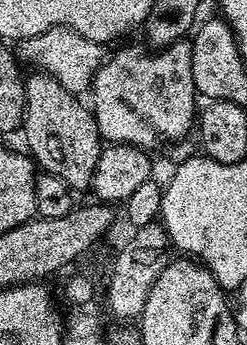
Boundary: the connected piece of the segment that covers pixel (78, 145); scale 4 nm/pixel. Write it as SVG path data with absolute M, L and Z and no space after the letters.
M28 72L23 87L25 111L21 134L27 140L26 152L42 172L57 175L57 179L64 181L72 191L90 190L101 148L94 112L84 102L83 106L76 94L65 91L65 87L48 73Z

